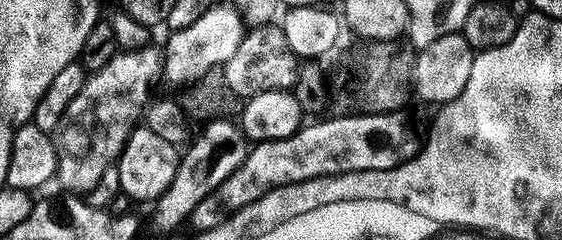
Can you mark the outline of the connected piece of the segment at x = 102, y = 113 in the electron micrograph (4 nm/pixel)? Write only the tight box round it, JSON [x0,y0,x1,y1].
[55,46,163,193]

